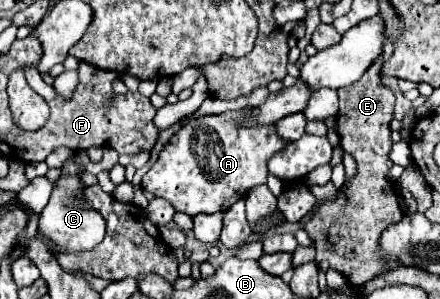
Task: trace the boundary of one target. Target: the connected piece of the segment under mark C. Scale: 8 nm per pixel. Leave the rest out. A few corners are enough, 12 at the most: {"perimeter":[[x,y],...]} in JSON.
{"perimeter":[[68,158],[40,214],[48,252],[78,254],[104,240],[86,202],[84,168]]}

